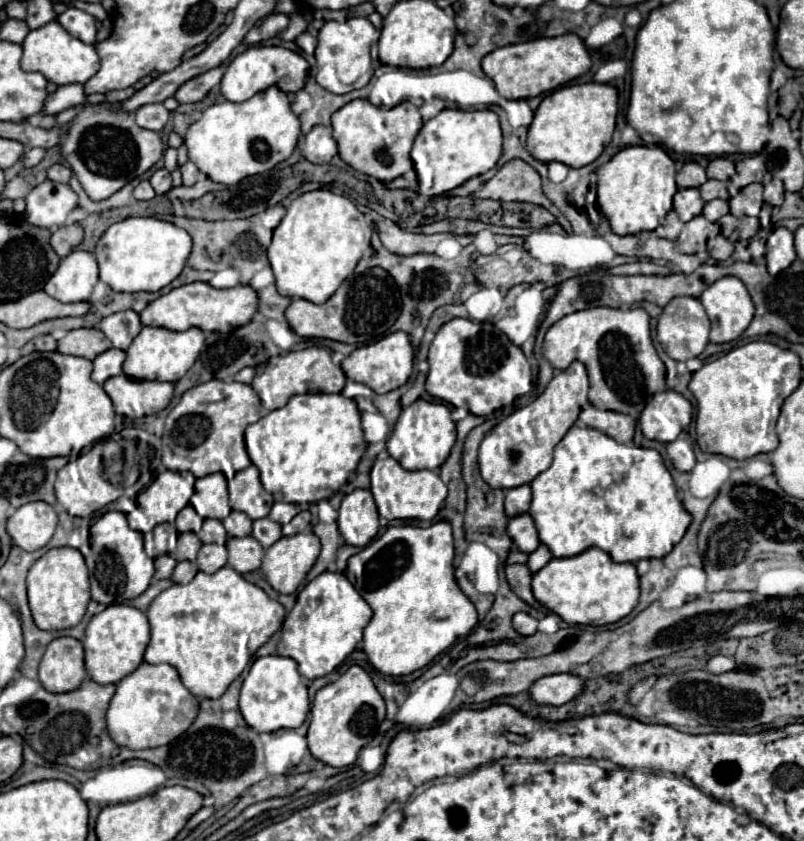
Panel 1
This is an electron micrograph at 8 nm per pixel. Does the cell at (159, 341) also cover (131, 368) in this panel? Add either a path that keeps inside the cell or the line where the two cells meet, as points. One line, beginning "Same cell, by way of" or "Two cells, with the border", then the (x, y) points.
Same cell, by way of (153, 356), (137, 360)

